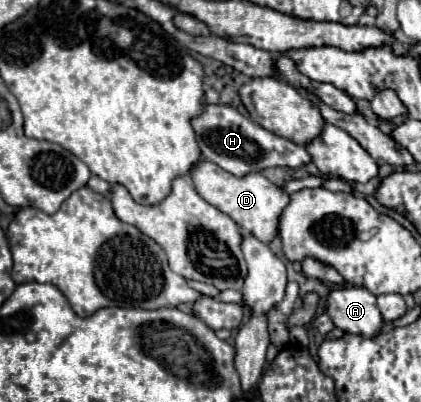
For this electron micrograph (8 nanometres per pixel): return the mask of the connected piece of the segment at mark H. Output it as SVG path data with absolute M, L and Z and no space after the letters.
M209 104L203 114L193 120L193 128L197 132L197 142L205 160L221 166L225 172L243 178L251 172L261 172L265 168L299 168L311 162L305 146L289 142L263 126L255 124L251 118L243 116L231 106L225 104Z

